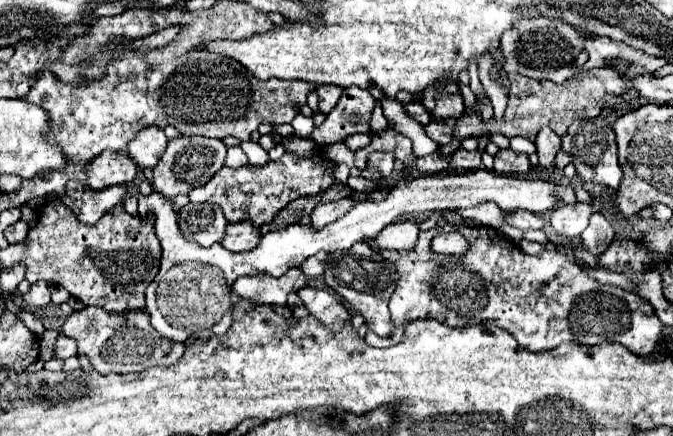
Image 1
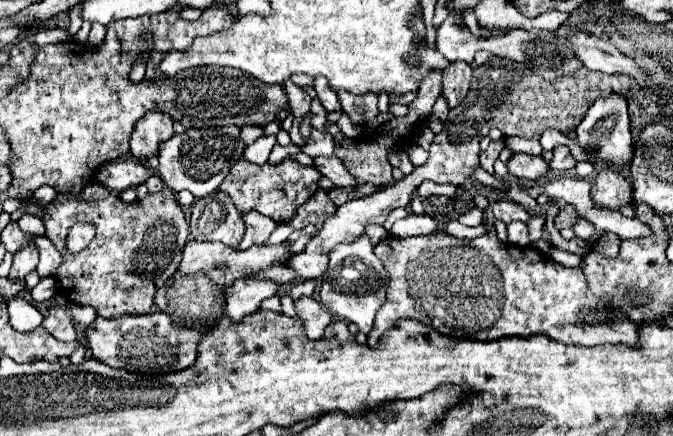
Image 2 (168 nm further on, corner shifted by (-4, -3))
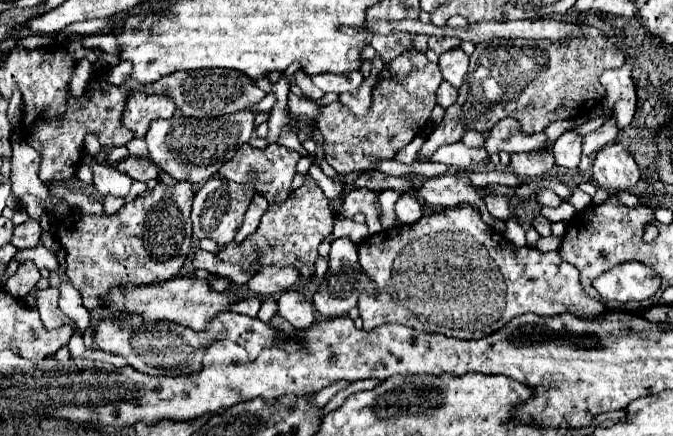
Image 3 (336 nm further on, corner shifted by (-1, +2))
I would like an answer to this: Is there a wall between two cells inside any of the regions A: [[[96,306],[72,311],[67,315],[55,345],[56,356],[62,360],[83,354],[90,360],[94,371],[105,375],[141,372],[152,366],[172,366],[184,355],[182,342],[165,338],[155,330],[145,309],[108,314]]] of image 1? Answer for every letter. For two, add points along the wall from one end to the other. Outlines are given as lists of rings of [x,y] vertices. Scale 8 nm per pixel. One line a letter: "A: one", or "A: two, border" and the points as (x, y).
A: two, border (60, 334), (70, 337), (75, 342), (77, 354)

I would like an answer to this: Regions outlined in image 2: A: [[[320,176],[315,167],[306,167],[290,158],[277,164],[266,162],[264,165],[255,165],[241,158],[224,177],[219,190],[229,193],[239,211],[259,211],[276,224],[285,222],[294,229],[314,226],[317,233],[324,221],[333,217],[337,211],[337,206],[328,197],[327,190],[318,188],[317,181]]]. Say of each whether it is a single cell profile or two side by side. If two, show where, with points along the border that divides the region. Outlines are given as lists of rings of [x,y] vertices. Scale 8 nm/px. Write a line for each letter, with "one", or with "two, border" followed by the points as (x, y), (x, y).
A: two, border (319, 189), (301, 206), (285, 222)

